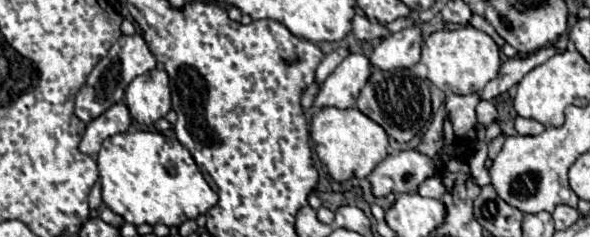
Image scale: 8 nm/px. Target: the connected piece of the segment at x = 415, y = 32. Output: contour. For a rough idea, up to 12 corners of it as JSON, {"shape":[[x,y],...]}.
{"shape":[[418,26],[390,34],[368,56],[378,70],[420,62]]}

